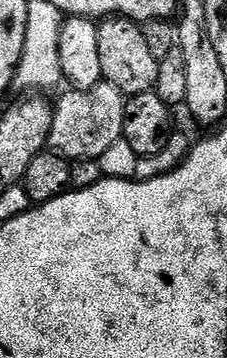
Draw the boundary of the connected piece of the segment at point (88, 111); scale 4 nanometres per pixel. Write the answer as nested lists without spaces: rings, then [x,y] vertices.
[[[105,81],[96,84],[92,89],[70,89],[67,92],[67,95],[59,97],[58,103],[56,99],[53,104],[49,150],[71,161],[98,160],[116,140],[122,138],[127,96],[123,95],[120,89],[116,89],[116,85]]]

